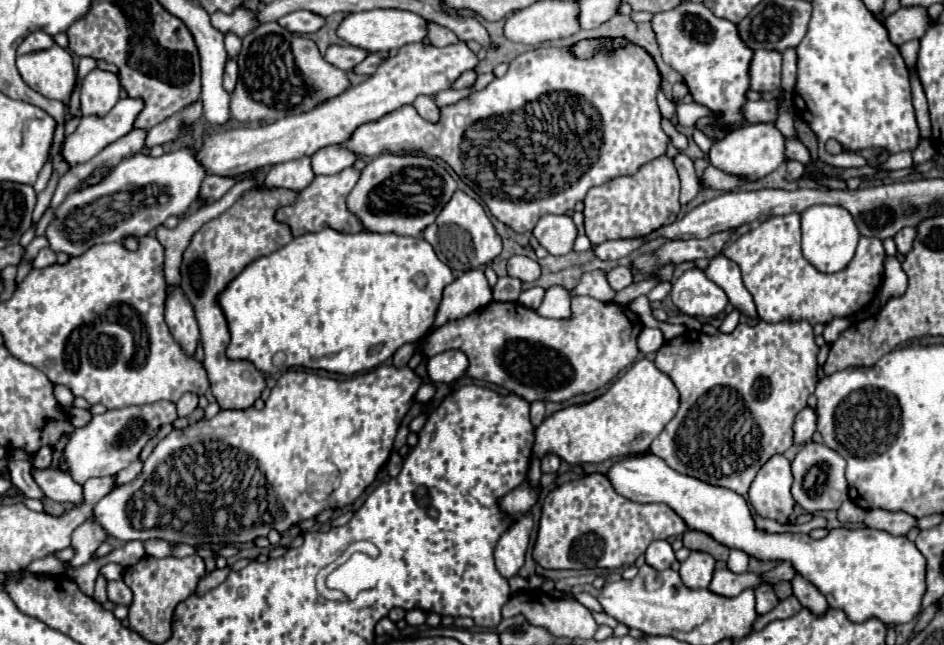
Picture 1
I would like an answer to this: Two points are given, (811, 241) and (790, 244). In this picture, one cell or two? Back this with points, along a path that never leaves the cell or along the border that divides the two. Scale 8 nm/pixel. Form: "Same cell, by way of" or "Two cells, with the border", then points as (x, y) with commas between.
Two cells, with the border (800, 213), (802, 254), (820, 272), (834, 273), (846, 268), (848, 262), (852, 260), (856, 253), (861, 236)

